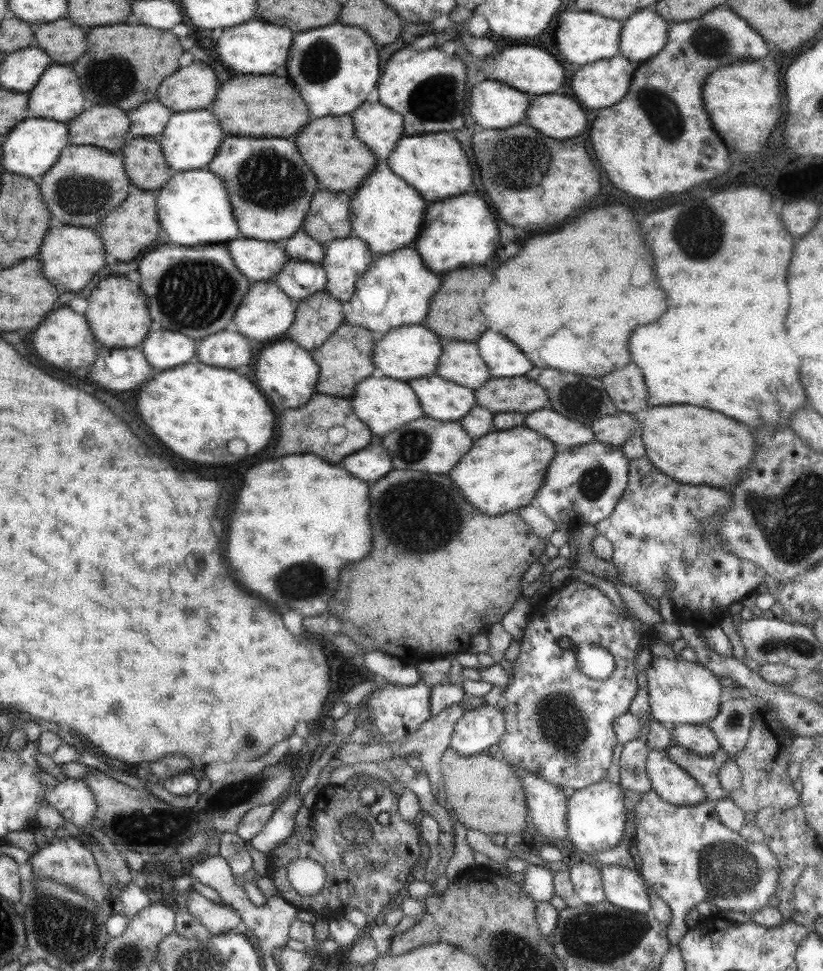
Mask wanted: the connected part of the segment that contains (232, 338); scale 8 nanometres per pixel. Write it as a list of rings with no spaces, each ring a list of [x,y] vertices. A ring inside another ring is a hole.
[[[223,328],[195,340],[194,354],[199,362],[217,368],[247,366],[251,362],[251,348],[247,340],[232,328]]]

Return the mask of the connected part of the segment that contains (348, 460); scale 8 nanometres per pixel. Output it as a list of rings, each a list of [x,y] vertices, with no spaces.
[[[382,444],[368,445],[365,448],[344,456],[338,466],[344,468],[353,478],[363,482],[373,482],[391,470],[389,454]]]

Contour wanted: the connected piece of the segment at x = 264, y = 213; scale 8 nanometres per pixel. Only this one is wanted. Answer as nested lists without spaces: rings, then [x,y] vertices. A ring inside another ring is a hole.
[[[226,135],[205,169],[223,183],[239,235],[262,242],[282,243],[301,229],[309,196],[317,188],[295,144],[281,138]]]

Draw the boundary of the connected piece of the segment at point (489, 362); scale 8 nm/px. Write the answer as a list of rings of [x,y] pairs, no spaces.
[[[487,330],[474,343],[485,367],[489,369],[491,378],[522,376],[527,368],[531,368],[529,360],[525,360],[525,356],[501,334]]]

